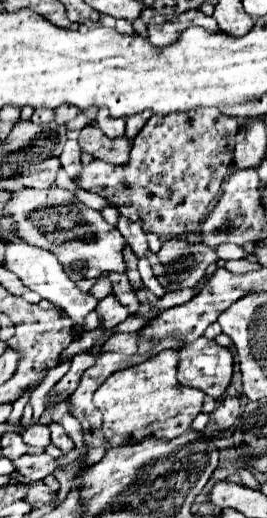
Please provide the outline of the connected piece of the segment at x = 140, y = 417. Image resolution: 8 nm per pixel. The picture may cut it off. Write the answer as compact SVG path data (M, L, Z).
M162 350L150 360L114 372L94 394L94 406L104 416L102 432L110 446L134 444L144 438L176 438L190 430L192 420L200 414L204 392L180 386L176 378L178 350Z

